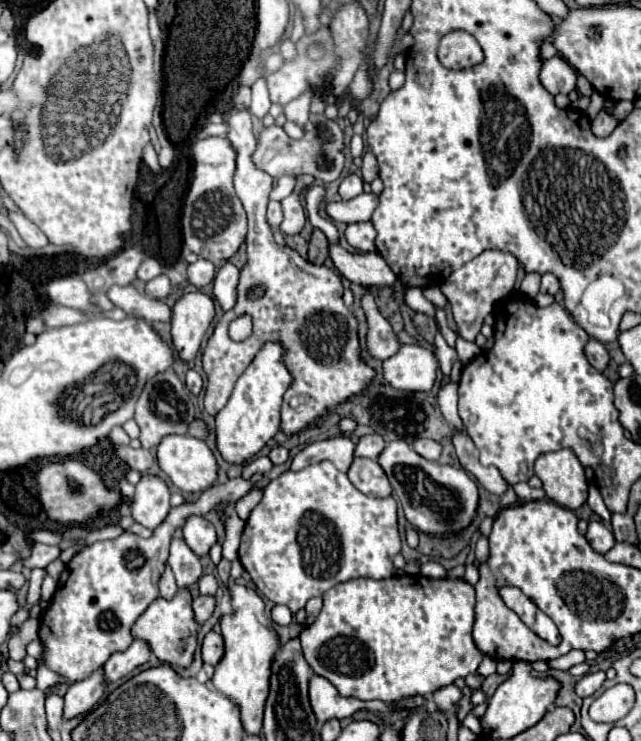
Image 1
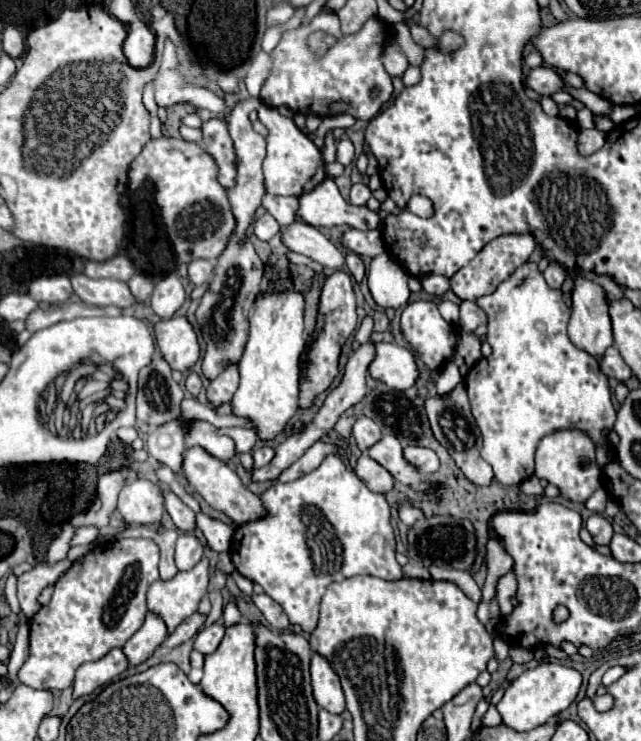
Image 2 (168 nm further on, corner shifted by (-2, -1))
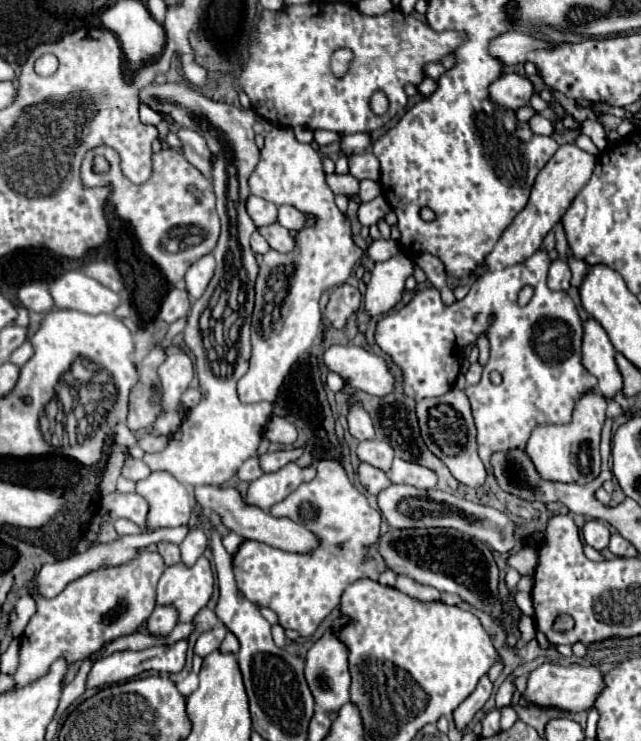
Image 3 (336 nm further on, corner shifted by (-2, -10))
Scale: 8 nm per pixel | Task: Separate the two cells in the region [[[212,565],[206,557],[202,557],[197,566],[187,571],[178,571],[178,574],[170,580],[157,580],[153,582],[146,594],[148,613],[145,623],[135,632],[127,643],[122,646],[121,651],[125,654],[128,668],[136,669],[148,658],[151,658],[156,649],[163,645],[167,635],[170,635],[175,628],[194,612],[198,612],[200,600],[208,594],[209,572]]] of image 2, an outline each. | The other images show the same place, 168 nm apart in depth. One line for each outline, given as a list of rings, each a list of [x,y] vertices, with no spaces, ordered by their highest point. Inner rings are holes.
[[[202,557],[197,566],[187,571],[178,571],[178,574],[170,580],[157,580],[153,582],[146,594],[148,612],[159,616],[167,627],[167,635],[170,635],[175,628],[194,612],[198,612],[200,600],[208,594],[209,572],[212,565],[206,557]]]
[[[148,612],[143,626],[121,648],[127,658],[128,668],[136,669],[137,666],[151,658],[166,639],[167,627],[165,627],[165,623],[159,616]]]

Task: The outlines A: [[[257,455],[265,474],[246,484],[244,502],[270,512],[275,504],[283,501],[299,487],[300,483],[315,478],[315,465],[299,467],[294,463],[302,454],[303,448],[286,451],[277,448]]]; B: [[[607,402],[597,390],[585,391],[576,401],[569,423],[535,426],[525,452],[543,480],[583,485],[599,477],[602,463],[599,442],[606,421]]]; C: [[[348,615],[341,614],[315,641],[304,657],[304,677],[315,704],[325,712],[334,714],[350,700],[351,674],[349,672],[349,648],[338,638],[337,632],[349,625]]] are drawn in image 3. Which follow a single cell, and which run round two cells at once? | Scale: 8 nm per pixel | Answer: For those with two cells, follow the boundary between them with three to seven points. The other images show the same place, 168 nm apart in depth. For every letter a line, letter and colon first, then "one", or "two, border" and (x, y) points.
A: two, border (293, 462), (287, 462), (278, 470), (265, 473)
B: one
C: one

